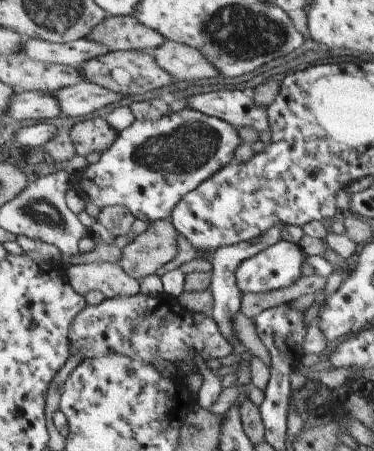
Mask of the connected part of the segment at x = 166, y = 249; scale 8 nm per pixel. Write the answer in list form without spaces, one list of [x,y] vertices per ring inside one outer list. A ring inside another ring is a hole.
[[[167,220],[150,223],[146,232],[138,235],[122,249],[118,264],[132,278],[155,274],[177,255],[178,231]]]

